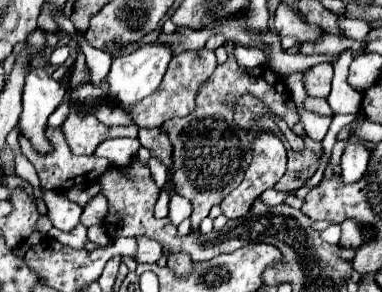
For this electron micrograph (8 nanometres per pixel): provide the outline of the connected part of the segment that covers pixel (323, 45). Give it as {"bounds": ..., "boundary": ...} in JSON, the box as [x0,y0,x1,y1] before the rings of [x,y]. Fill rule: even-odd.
{"bounds":[300,34,366,54],"boundary":[[[324,34],[318,44],[300,44],[300,52],[304,54],[338,54],[342,50],[354,50],[354,52],[366,52],[366,46],[358,40],[344,38],[344,36],[330,36]]]}

